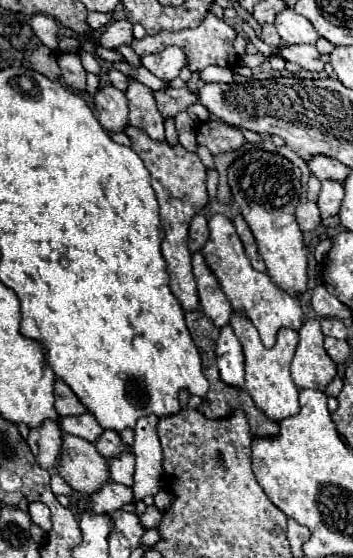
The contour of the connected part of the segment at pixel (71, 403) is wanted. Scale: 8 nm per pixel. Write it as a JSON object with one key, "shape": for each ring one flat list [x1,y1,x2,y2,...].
{"shape":[[57,379,57,383,55,383,55,397,57,397,55,407,57,407,57,413,61,417,67,417,67,415,83,415,83,413,89,411,77,399,77,395,69,389,69,385,65,381,61,381,61,379]]}

